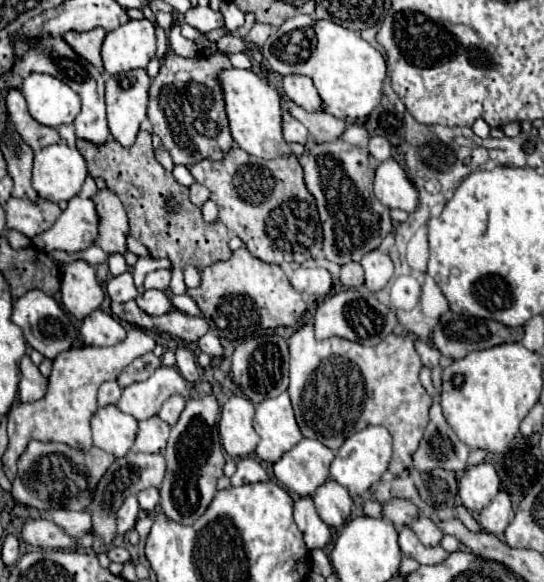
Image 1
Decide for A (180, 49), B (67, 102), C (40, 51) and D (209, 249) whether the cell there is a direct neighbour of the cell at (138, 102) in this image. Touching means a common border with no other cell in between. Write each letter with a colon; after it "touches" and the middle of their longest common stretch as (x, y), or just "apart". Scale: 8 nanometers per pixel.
A: apart
B: apart
C: touches (105, 108)
D: touches (125, 146)

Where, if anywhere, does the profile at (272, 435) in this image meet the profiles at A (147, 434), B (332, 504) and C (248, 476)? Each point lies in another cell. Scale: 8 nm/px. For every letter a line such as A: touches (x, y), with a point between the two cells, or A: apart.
A: apart
B: apart
C: touches (260, 459)

